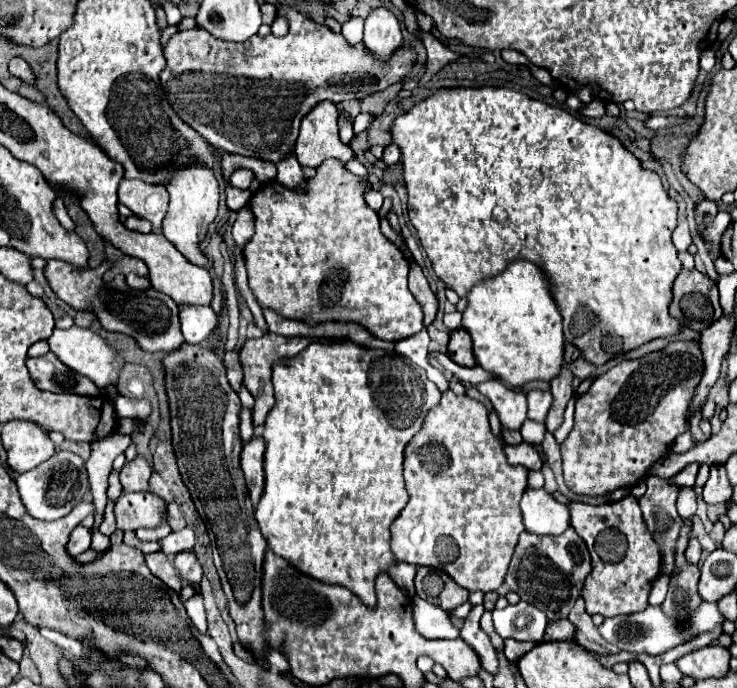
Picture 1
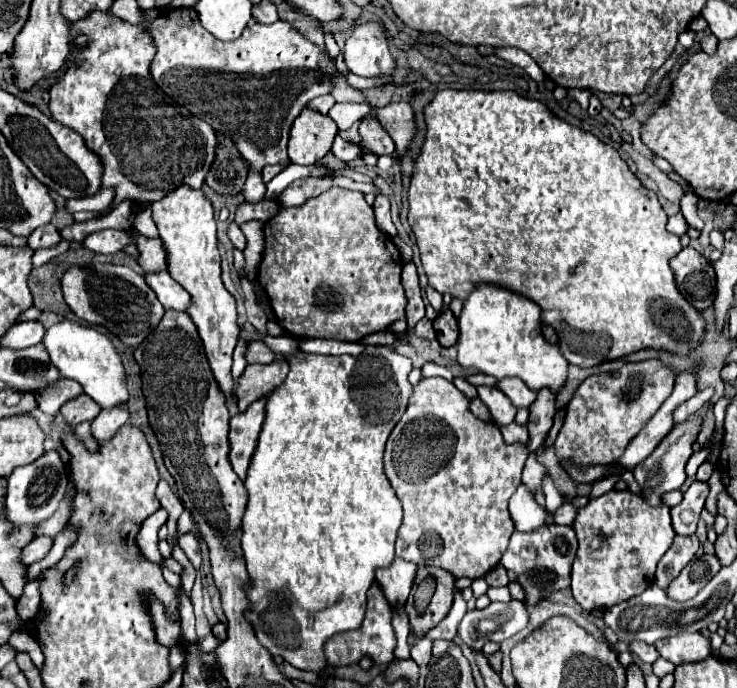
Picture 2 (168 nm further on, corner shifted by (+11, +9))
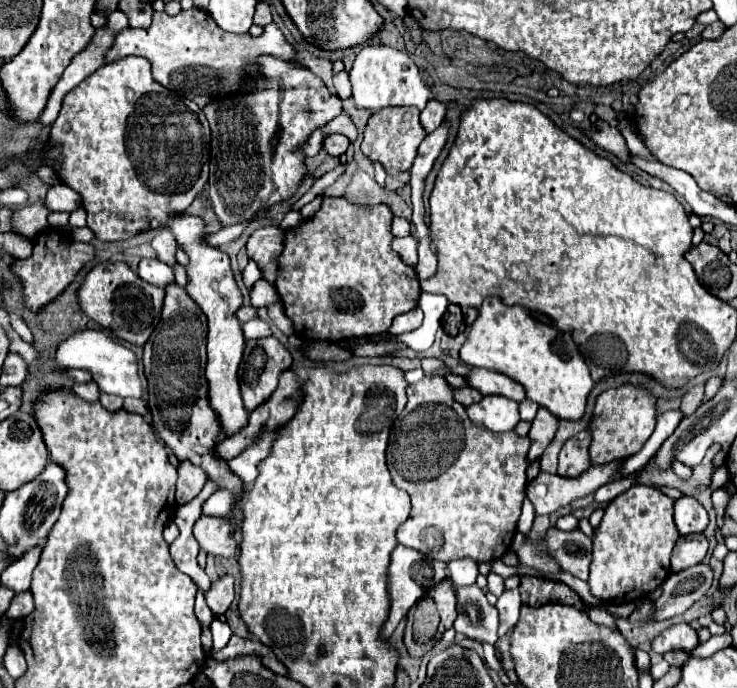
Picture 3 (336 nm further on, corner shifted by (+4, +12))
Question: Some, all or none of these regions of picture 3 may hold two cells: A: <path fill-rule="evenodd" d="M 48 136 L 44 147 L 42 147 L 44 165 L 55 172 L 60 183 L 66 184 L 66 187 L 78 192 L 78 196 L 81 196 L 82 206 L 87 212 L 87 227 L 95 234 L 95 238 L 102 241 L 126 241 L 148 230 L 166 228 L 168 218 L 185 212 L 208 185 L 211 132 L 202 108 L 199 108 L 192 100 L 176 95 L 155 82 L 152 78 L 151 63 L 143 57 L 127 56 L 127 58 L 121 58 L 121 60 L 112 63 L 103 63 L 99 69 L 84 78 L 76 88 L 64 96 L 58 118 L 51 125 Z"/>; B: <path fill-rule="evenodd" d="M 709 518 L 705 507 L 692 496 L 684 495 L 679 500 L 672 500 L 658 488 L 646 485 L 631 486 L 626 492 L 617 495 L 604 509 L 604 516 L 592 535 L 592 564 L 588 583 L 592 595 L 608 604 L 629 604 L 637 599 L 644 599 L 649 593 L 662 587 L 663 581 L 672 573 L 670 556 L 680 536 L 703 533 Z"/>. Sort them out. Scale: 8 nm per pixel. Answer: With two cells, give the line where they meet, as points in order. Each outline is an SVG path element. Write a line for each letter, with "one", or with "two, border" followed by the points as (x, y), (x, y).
A: one
B: two, border (675, 501), (673, 504), (672, 520), (676, 531), (680, 535)

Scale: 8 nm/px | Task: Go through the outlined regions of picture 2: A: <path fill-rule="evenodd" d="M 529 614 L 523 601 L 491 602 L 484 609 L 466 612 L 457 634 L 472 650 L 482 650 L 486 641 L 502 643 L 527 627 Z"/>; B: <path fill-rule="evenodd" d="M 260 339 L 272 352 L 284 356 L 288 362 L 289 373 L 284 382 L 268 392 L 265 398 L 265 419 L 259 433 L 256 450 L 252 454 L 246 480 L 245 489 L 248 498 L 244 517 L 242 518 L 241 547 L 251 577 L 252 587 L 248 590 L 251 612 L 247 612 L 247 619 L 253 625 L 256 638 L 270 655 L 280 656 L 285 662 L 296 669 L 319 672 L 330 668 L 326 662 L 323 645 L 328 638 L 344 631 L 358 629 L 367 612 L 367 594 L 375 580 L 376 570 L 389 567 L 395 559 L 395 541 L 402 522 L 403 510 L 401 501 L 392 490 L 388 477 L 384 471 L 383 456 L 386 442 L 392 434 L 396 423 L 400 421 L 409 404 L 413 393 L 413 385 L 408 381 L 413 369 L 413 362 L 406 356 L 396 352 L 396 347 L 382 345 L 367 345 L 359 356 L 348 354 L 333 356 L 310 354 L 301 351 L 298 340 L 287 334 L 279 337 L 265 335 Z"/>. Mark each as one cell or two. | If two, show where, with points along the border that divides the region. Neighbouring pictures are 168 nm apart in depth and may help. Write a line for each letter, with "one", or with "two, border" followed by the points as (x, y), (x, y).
A: one
B: one

